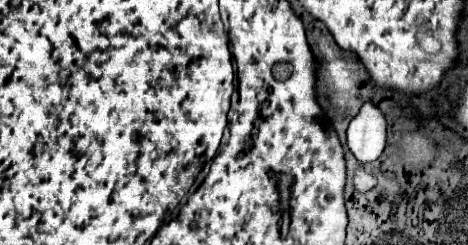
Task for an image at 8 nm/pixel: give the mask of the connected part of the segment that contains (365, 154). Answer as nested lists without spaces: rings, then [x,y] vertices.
[[[367,101],[350,122],[346,130],[346,144],[360,166],[382,154],[386,144],[386,120],[371,101]]]

